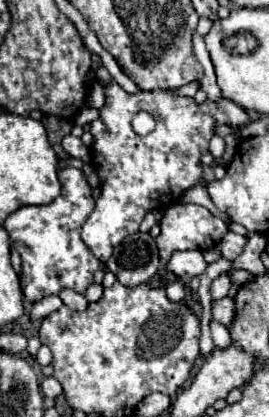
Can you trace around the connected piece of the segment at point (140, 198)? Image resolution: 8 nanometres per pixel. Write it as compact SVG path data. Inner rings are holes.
M97 65L95 77L101 81L105 93L99 119L95 119L89 129L95 139L91 155L93 167L101 179L101 195L97 197L93 213L83 223L81 239L89 251L105 263L129 233L139 231L145 213L179 203L183 193L201 181L201 155L209 151L209 139L215 135L215 127L243 127L249 123L249 115L241 105L229 99L197 103L193 97L175 95L173 89L137 91L129 95L115 83L105 65ZM139 111L155 119L153 133L145 137L131 129L131 121Z

